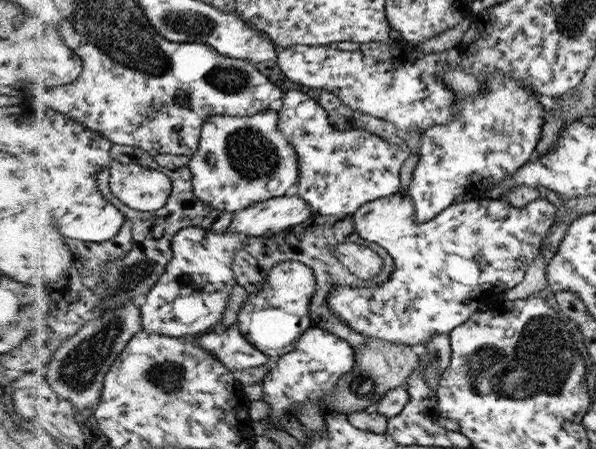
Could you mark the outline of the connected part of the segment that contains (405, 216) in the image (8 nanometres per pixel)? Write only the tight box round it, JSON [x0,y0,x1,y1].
[330,191,555,346]

